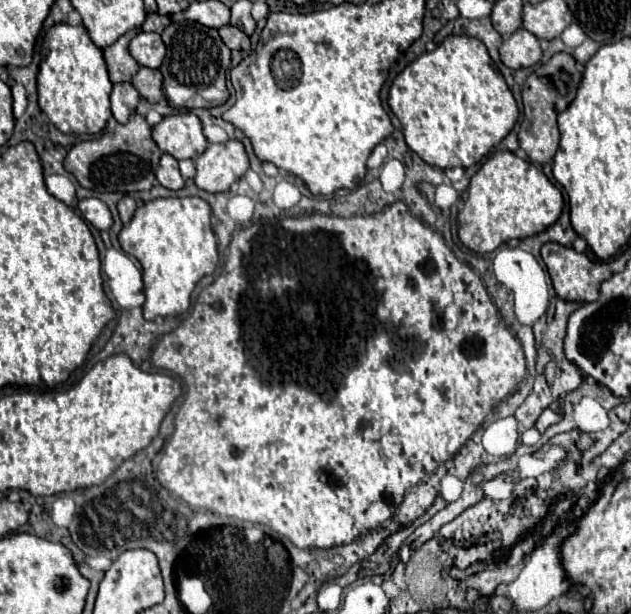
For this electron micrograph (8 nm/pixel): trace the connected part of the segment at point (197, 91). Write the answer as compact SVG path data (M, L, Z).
M172 21L162 33L162 41L166 45L166 59L160 67L164 85L184 85L192 89L192 109L208 109L228 101L226 69L230 65L230 49L222 43L216 29L204 27L194 21Z

